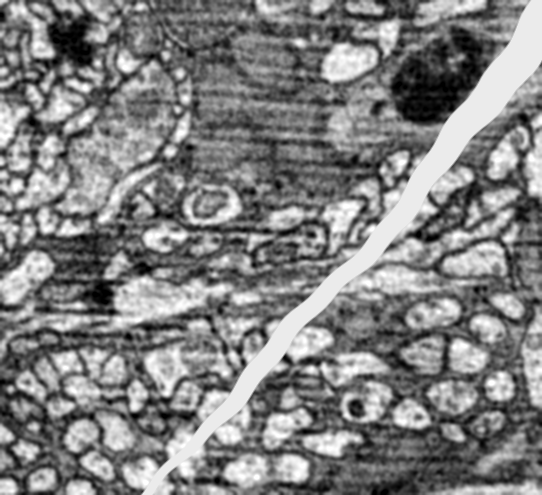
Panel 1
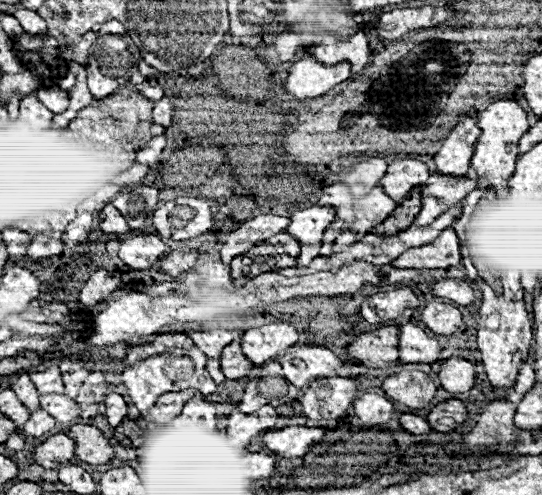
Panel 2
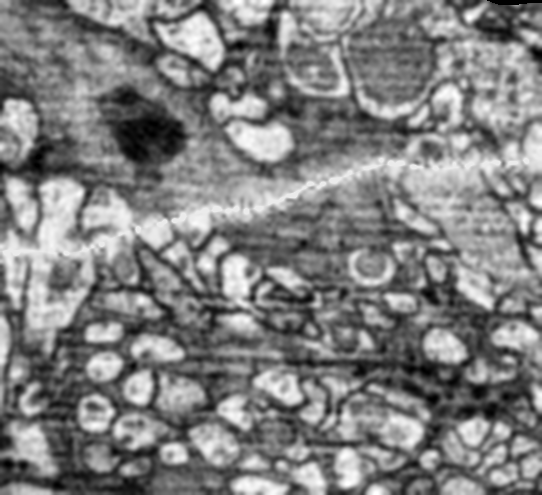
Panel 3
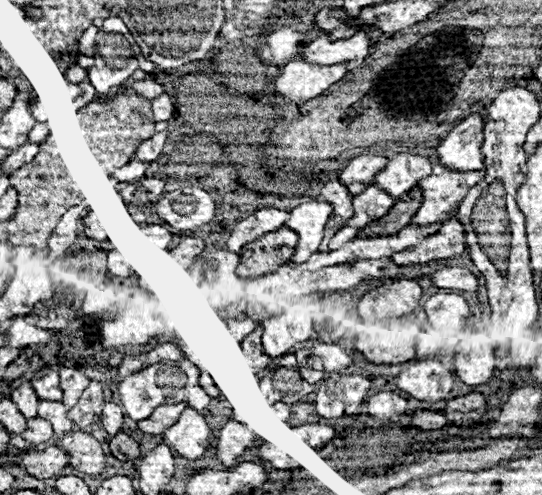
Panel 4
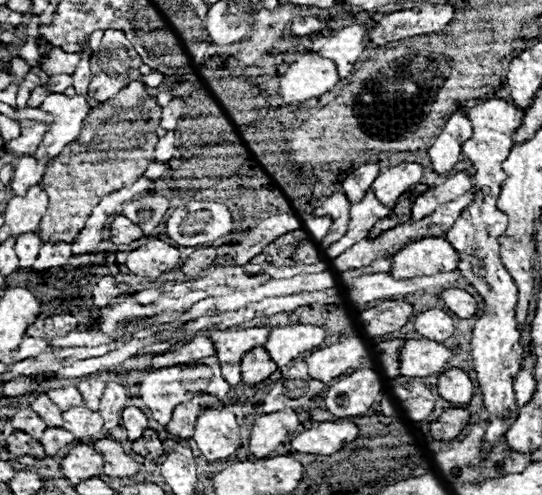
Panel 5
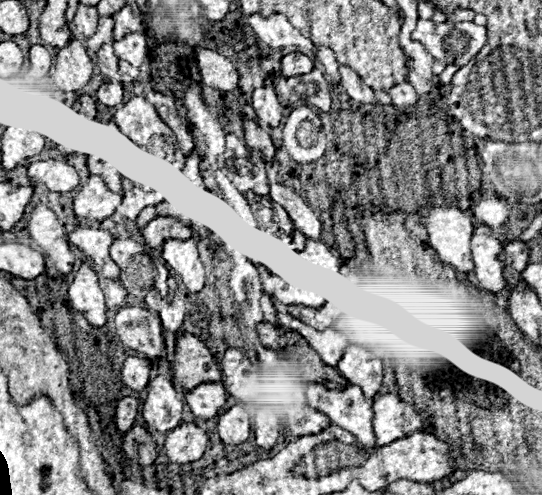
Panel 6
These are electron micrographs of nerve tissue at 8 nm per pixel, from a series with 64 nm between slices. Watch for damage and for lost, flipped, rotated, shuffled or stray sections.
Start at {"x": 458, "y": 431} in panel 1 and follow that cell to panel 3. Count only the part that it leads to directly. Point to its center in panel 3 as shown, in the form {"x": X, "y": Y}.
{"x": 142, "y": 467}

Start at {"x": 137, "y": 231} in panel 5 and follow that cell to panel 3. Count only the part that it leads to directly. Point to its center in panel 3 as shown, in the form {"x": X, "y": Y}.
{"x": 436, "y": 273}

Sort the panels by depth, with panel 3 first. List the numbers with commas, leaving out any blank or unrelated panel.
3, 6, 4, 2, 1, 5

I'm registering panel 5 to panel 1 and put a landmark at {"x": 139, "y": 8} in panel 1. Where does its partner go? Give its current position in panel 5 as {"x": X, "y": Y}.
{"x": 112, "y": 39}

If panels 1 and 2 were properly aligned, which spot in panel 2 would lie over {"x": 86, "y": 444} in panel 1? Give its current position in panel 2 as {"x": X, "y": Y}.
{"x": 65, "y": 458}

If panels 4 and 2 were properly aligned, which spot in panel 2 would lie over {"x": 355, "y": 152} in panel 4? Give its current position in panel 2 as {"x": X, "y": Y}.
{"x": 355, "y": 159}

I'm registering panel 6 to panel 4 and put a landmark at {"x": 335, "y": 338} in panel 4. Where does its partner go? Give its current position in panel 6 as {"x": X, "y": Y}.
{"x": 192, "y": 317}

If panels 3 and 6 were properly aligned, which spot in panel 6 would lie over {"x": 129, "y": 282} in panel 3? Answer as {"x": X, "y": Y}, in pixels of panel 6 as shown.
{"x": 308, "y": 394}

